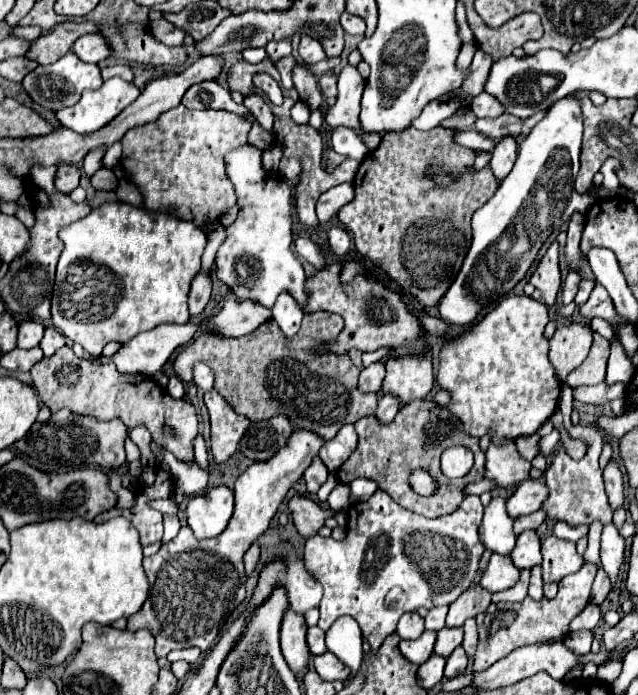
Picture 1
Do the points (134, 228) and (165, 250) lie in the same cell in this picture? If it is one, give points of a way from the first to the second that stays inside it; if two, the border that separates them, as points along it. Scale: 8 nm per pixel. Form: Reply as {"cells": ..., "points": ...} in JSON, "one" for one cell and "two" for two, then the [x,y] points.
{"cells":"one","points":[[164,246]]}

